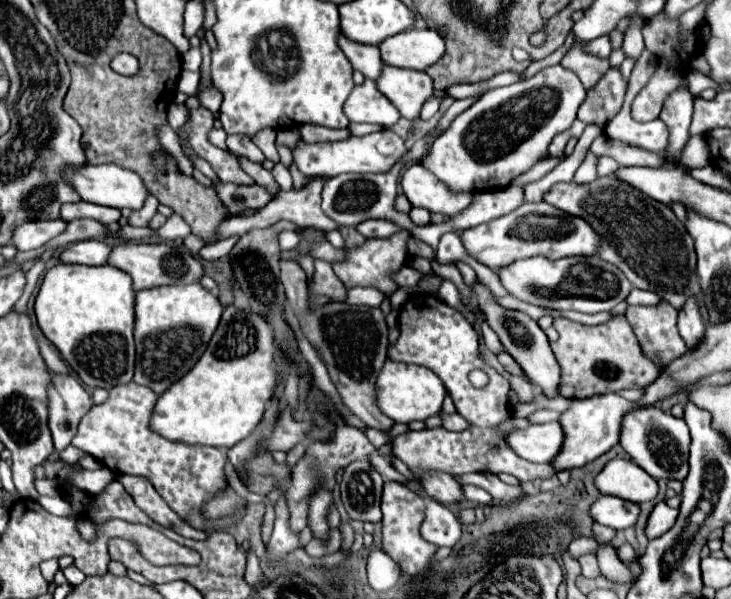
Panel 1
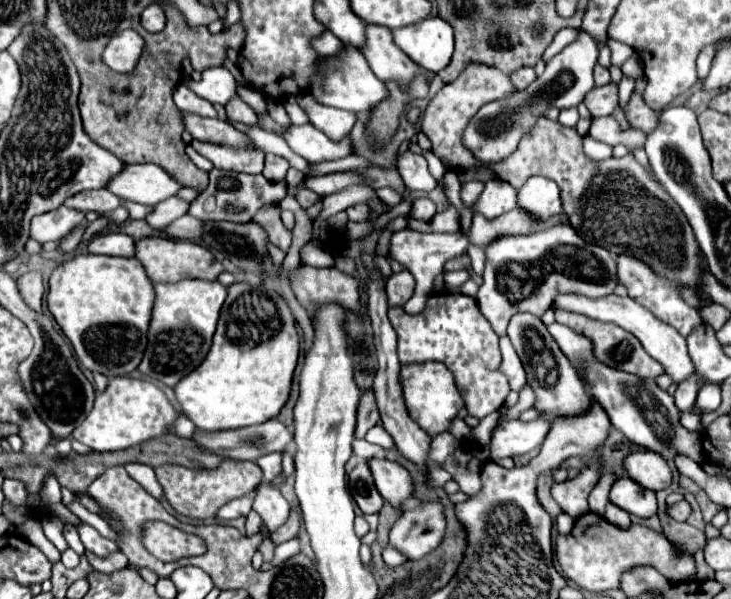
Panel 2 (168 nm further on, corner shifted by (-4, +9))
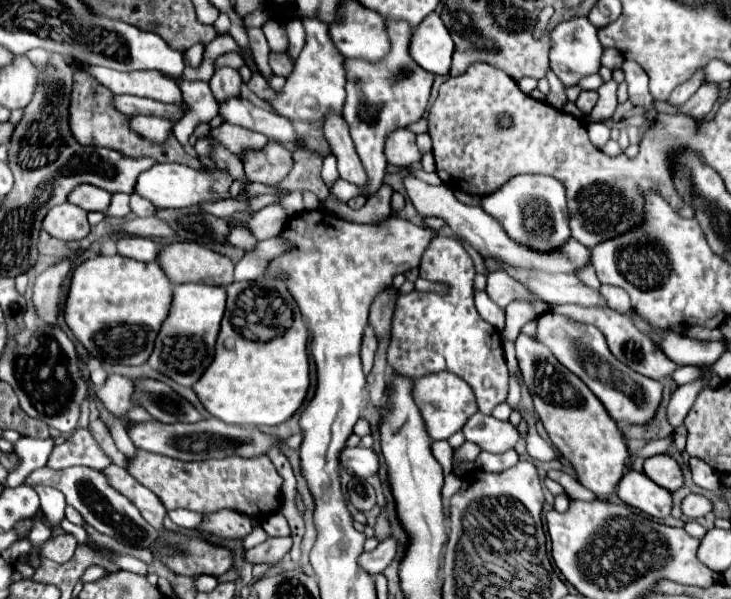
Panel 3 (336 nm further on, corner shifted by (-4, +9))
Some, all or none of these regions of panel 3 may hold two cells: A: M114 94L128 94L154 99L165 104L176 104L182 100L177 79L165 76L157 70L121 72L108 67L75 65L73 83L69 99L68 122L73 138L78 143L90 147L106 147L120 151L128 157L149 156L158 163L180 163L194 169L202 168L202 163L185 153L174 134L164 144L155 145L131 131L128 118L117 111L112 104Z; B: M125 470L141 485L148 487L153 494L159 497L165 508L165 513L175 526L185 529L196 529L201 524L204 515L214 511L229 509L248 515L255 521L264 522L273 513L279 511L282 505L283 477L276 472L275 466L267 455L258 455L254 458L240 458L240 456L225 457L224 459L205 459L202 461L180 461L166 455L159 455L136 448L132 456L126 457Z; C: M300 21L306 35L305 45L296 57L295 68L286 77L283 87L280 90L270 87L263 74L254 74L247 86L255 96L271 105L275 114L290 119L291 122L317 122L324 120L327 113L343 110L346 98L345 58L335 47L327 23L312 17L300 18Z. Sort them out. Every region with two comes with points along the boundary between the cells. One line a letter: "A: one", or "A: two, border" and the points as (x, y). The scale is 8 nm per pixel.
A: two, border (75, 69), (84, 70), (114, 93)
B: two, border (166, 512), (175, 508), (187, 508), (199, 512), (203, 516)
C: one

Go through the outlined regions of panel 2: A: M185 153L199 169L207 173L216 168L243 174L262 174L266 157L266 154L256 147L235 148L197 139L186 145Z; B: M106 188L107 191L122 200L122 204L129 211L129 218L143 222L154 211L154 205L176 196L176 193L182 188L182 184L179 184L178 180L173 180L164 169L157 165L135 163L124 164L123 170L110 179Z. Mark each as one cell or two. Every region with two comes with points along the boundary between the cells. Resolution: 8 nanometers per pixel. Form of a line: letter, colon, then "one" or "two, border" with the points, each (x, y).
A: two, border (189, 144), (202, 155), (215, 167)
B: two, border (122, 202), (128, 200), (153, 206)

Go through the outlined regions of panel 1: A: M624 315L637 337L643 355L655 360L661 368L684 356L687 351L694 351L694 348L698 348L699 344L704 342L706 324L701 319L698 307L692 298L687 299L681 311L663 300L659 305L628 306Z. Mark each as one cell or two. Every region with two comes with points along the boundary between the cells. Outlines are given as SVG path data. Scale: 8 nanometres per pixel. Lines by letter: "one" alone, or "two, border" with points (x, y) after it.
A: two, border (678, 311), (676, 323), (678, 334), (688, 350)

